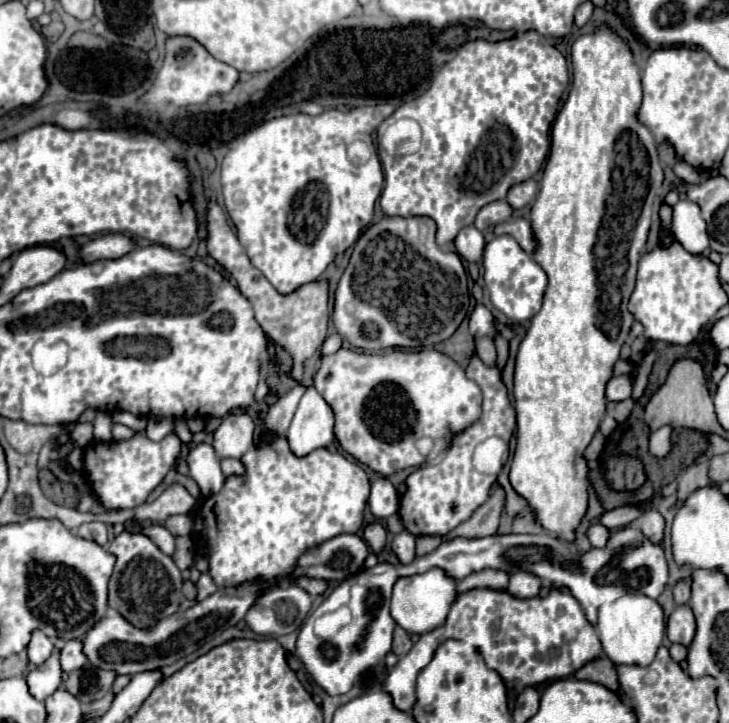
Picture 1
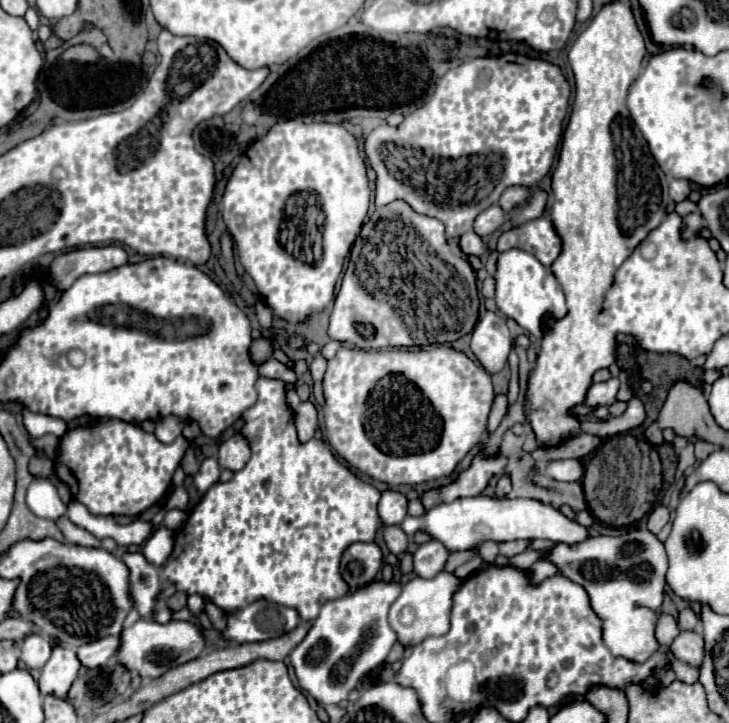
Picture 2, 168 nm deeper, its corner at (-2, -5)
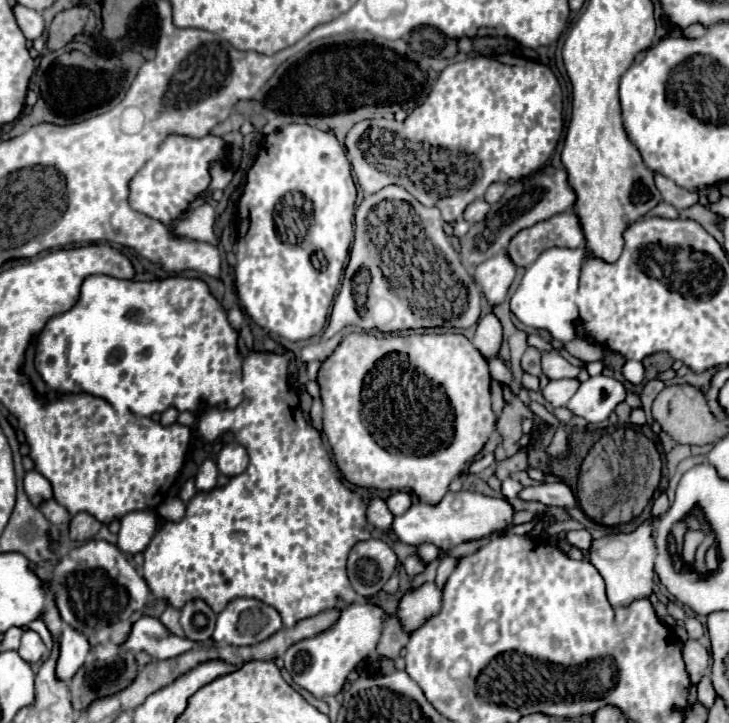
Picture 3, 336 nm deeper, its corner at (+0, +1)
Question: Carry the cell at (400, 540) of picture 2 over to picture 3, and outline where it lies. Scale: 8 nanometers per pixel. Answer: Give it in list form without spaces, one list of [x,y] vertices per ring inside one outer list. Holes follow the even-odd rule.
[[[372,498],[370,504],[368,504],[368,522],[382,530],[382,532],[392,532],[392,522],[394,522],[394,516],[390,514],[386,502],[382,498]]]

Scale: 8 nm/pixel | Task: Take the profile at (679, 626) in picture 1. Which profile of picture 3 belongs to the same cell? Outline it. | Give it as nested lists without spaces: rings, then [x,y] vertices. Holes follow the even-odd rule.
[[[686,640],[682,644],[682,658],[686,664],[686,670],[692,678],[692,684],[698,684],[698,680],[702,678],[708,662],[710,662],[710,654],[708,650],[700,644],[700,640]]]

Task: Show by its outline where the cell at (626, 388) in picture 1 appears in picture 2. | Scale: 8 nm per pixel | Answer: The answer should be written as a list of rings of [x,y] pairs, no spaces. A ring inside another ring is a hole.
[[[617,364],[611,365],[609,368],[611,378],[608,382],[600,382],[600,384],[592,384],[586,392],[584,404],[586,406],[610,406],[616,402],[616,392],[620,387],[619,372],[620,368]]]

